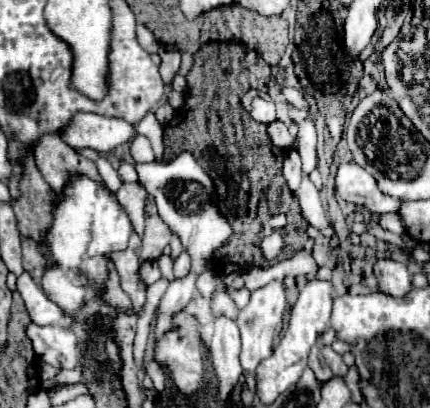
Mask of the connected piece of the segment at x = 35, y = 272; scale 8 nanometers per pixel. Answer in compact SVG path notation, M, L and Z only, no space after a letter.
M22 243L22 253L24 253L24 271L28 271L32 279L40 285L42 271L46 271L46 259L42 259L42 251L38 251L34 243Z

